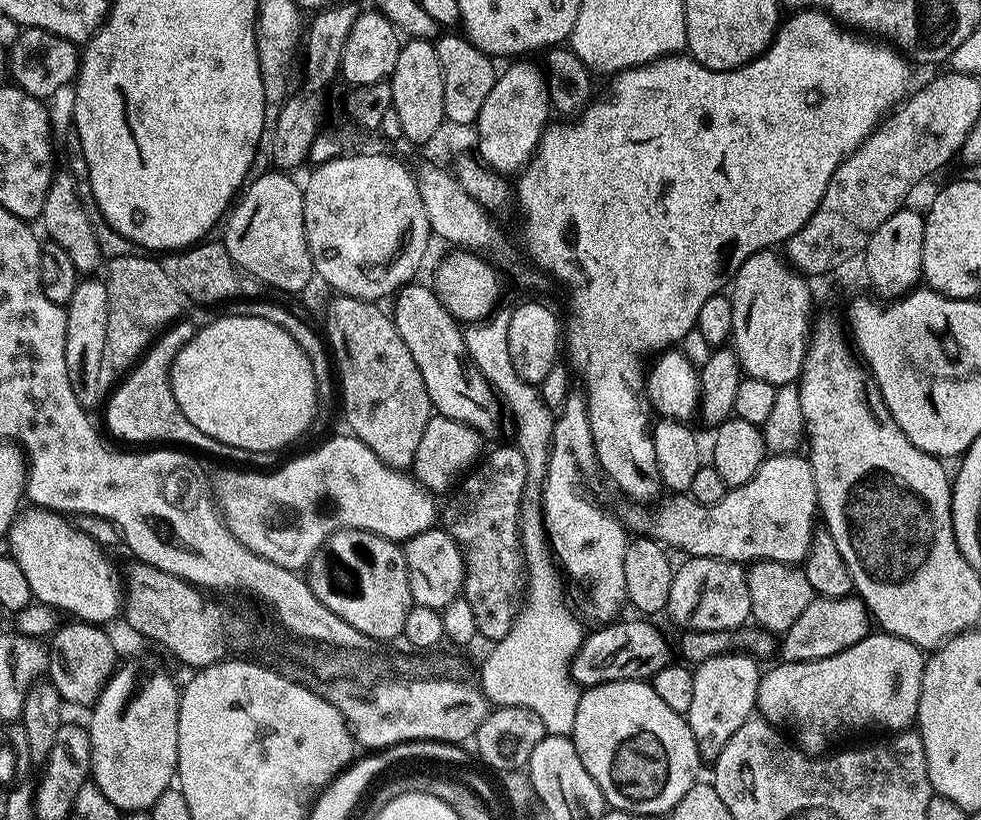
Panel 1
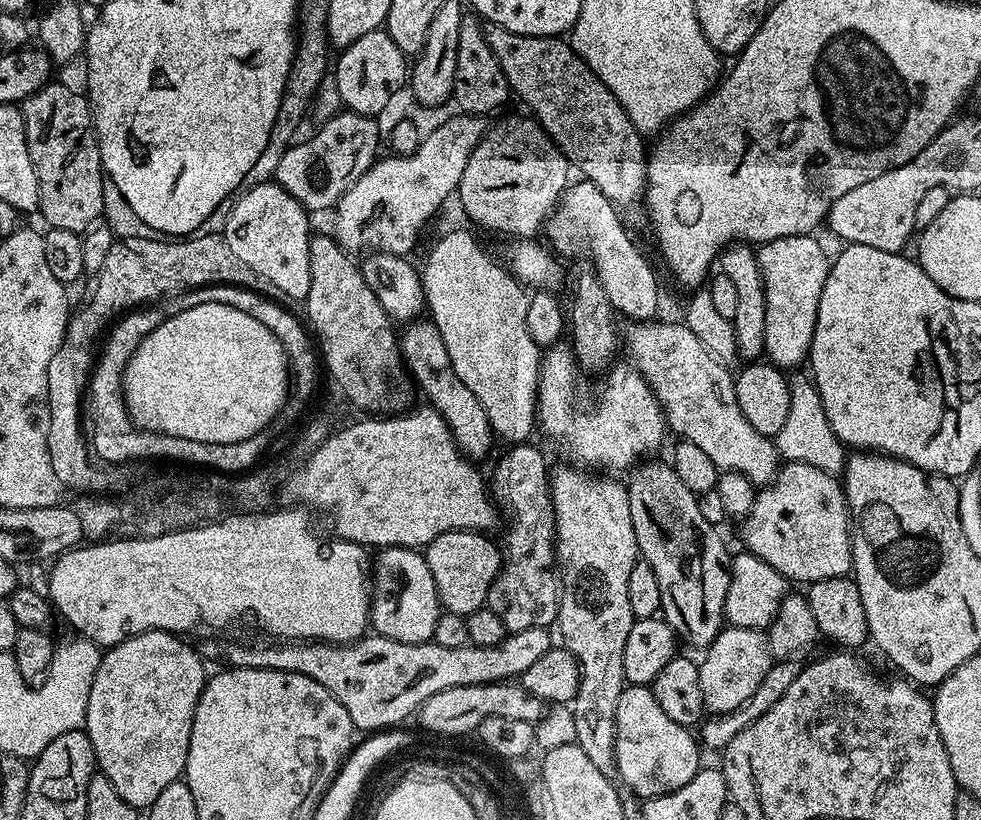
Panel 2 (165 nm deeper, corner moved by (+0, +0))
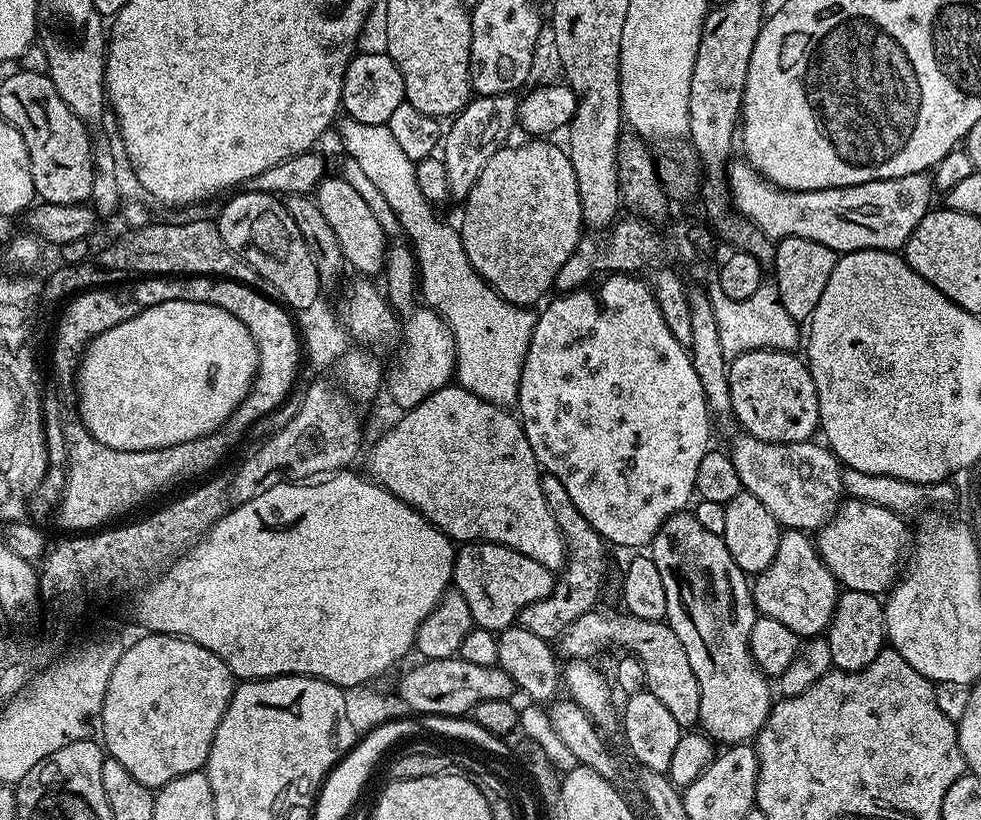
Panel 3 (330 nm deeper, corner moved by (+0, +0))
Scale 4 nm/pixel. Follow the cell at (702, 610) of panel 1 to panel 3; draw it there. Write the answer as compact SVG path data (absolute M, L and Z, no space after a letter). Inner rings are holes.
M798 528L781 531L774 562L766 570L759 572L751 581L750 587L752 601L759 615L769 616L782 622L782 626L794 630L794 634L801 638L816 638L827 633L828 623L831 622L834 614L838 585L834 574L830 574L830 570L822 562L820 551L816 548L813 537L807 531Z

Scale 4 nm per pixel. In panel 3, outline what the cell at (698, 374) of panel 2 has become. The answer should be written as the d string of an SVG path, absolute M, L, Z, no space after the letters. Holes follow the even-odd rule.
M747 434L739 435L731 437L733 440L730 455L734 470L738 470L741 489L754 494L754 498L758 498L758 502L762 502L762 506L766 506L766 510L774 514L781 529L819 530L841 503L844 492L842 465L831 448L812 440L803 440L801 444L771 444Z

